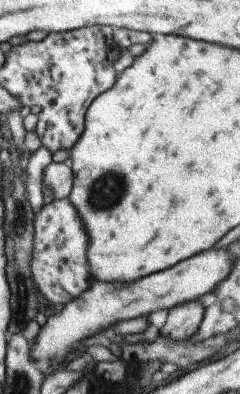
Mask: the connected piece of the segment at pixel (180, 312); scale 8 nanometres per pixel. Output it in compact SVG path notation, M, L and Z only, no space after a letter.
M188 301L167 311L160 335L172 343L178 343L196 333L204 317L204 307L197 301Z

